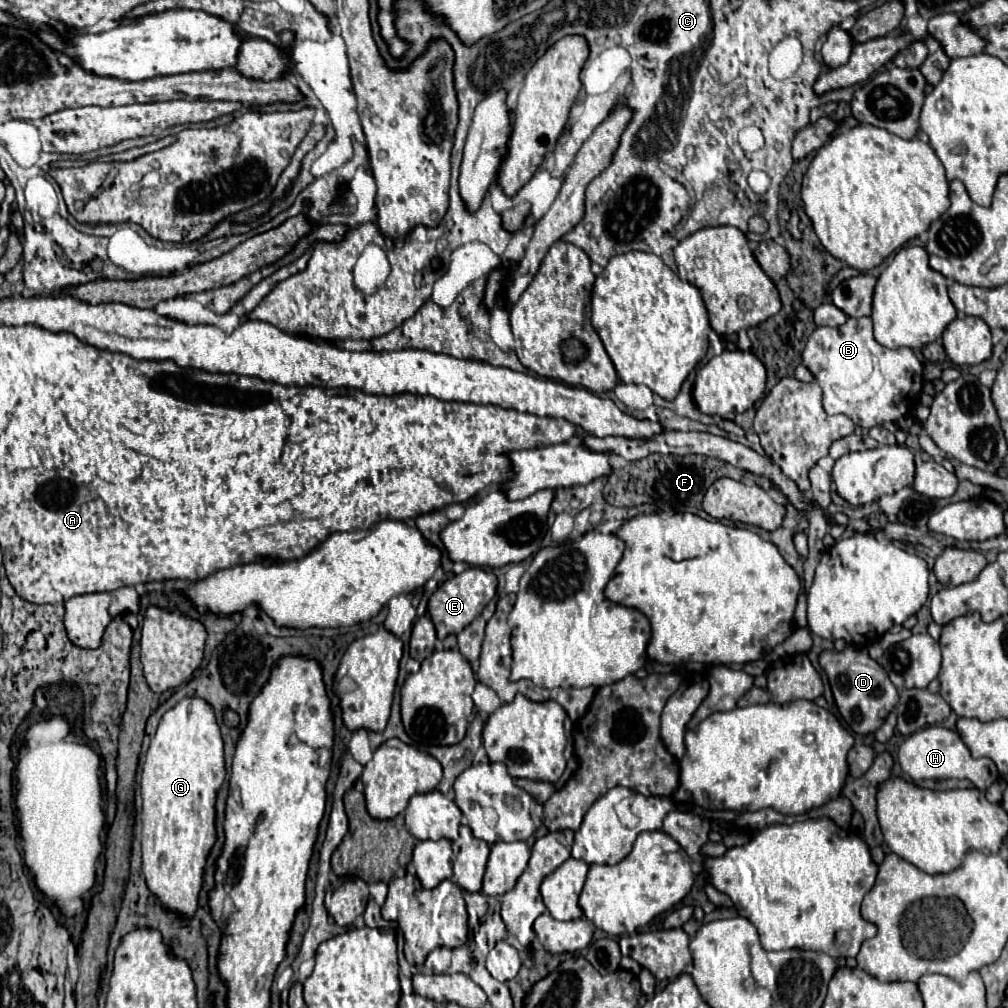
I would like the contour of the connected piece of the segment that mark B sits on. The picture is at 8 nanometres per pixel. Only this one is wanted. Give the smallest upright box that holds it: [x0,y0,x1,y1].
[803,317,923,429]

